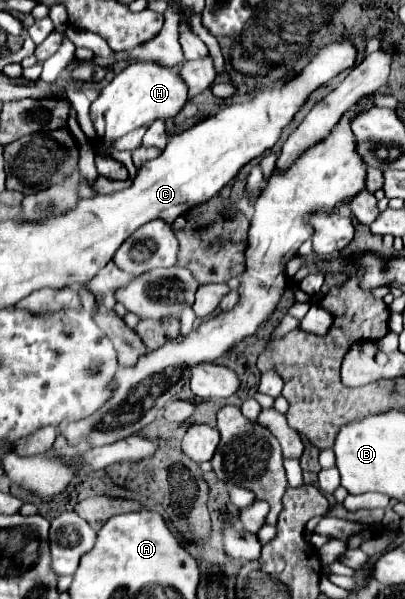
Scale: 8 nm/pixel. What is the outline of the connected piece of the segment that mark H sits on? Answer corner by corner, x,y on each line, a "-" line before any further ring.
135,62
119,72
109,84
103,86
99,96
91,104
91,116
95,122
95,132
99,138
111,134
111,138
121,138
123,134
151,124
155,120
167,120
177,116
177,112
187,102
187,86
177,72
155,62

